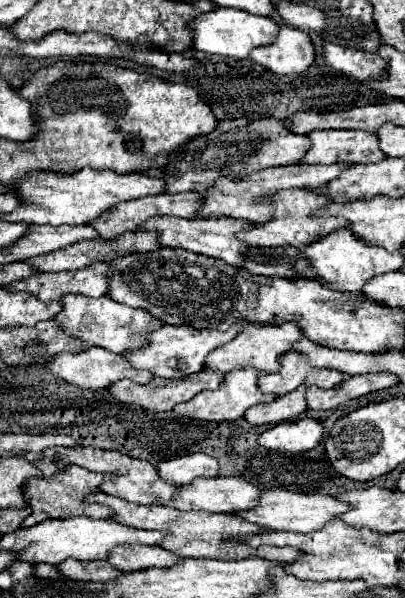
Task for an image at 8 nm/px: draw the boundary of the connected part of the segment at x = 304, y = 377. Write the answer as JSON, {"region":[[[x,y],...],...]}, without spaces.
{"region":[[[289,351],[281,359],[281,371],[263,375],[259,379],[265,393],[273,395],[285,395],[289,391],[295,391],[299,385],[317,385],[323,389],[337,387],[345,381],[345,375],[337,369],[319,369],[311,367],[307,357],[299,351]]]}

